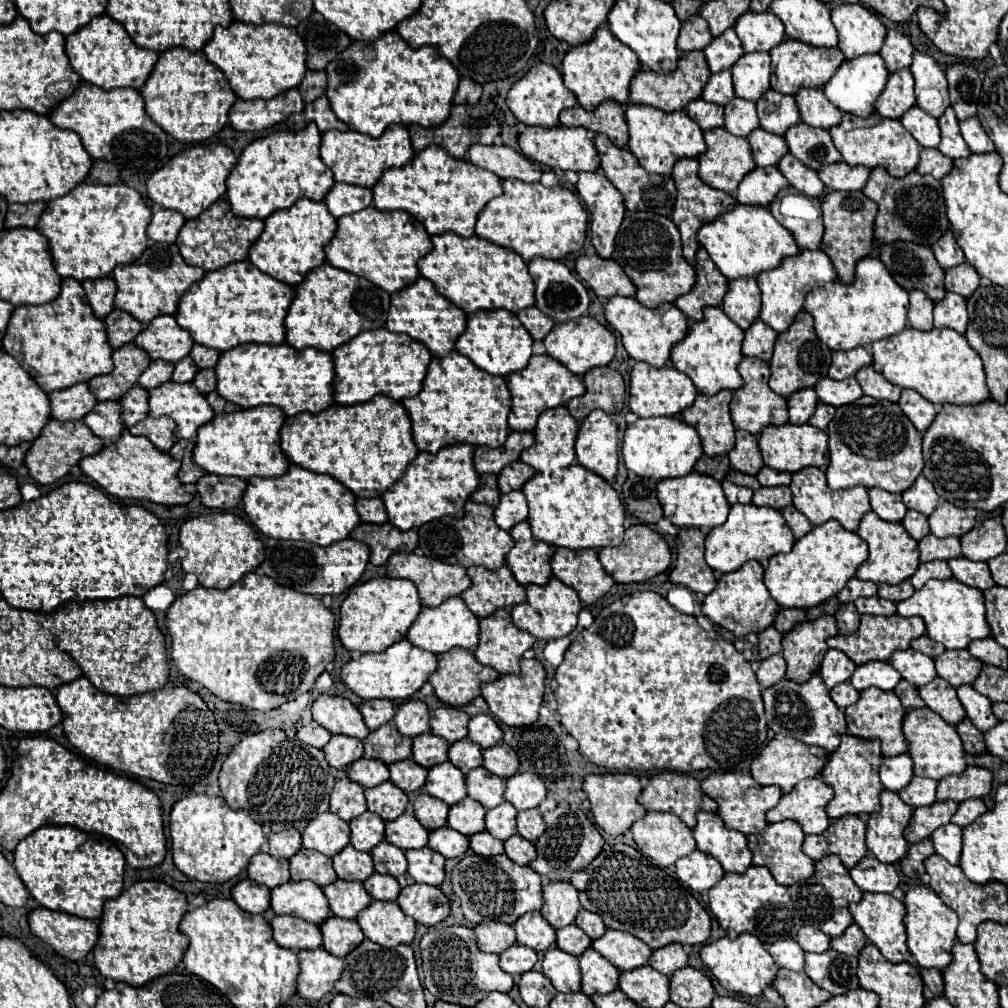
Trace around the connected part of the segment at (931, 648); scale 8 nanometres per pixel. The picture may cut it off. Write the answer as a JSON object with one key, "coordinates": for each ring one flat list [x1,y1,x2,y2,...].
{"coordinates":[[922,635,922,637,914,639,914,643,912,643,910,647,912,647,914,651,920,651,920,653,926,653,926,655,932,655,932,659,934,659,934,657,938,657,938,655,942,655,942,653,946,651,940,643,930,641,926,635]]}

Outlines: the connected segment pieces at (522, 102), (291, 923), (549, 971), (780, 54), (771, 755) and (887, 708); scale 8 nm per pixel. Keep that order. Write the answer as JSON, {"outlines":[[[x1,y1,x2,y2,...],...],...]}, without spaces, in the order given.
{"outlines":[[[538,63,518,83,514,83,514,87,508,91,506,103,520,123,540,125,540,127,556,127,560,111,578,105,576,95,564,87,562,75,552,65,546,65,546,63]],[[276,915,272,919,272,931,278,945,300,951,300,949,318,949,322,945,322,933,320,927,314,923,306,923,298,917,288,915]],[[550,947,544,953,542,973,552,981,552,985,560,993,576,993,576,991,580,991,582,975,580,975,578,959,572,957,570,953,560,951,558,947]],[[786,39,782,47,770,51,770,57,772,57,772,89,784,95,796,95,802,87,814,87,814,89,824,87,844,61,844,55,838,47,816,49,806,43,796,43,794,39]],[[774,737,766,745,766,749,752,761,750,773,760,785,780,785,782,793,788,793,794,789,798,781,820,775,826,763,828,763,828,753,822,751,820,747,798,743,796,739,790,739,790,737]],[[870,687,870,689,860,693,858,703,854,703,846,709,848,733,854,737,860,737,860,739,868,739,868,741,880,739,882,741,882,755,894,757,894,755,908,751,908,747,906,747,908,743,906,743,906,737,902,733,904,715,906,715,906,709,902,707,900,699,892,691,886,693,886,691,878,691,878,687]]]}

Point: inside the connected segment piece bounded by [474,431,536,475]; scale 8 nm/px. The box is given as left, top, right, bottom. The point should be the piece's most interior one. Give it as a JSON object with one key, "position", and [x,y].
{"position":[486,460]}

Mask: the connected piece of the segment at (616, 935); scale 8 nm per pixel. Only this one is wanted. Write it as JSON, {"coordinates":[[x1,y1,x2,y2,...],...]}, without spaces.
{"coordinates":[[606,931,604,939,592,941,592,947,598,949,612,965,620,971,632,971,648,963,652,949,626,931]]}

